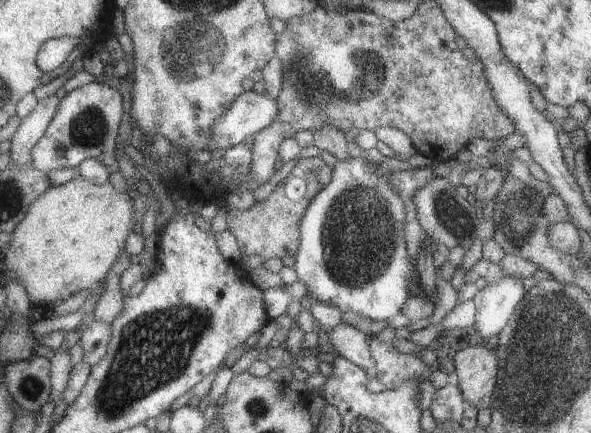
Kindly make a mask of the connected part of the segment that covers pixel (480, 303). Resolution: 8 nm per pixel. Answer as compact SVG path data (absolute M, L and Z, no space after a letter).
M484 258L477 260L472 266L469 266L463 274L463 282L474 283L475 281L483 281L484 286L476 291L472 301L475 308L475 319L473 329L481 338L482 343L487 342L488 338L497 336L497 334L506 326L509 316L512 314L514 307L522 300L525 291L520 280L512 280L512 278L504 278L499 270L497 263L491 263Z

